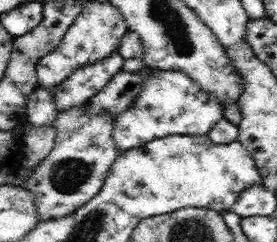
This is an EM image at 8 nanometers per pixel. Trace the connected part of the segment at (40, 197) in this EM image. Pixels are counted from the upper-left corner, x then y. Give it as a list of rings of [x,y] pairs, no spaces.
[[[81,107],[58,113],[53,124],[57,133],[54,147],[48,157],[31,173],[26,183],[26,191],[32,195],[33,203],[36,204],[38,223],[71,216],[76,213],[76,209],[87,204],[97,193],[100,193],[111,165],[120,154],[112,137],[115,118],[110,115],[91,115],[91,113],[85,113]]]

